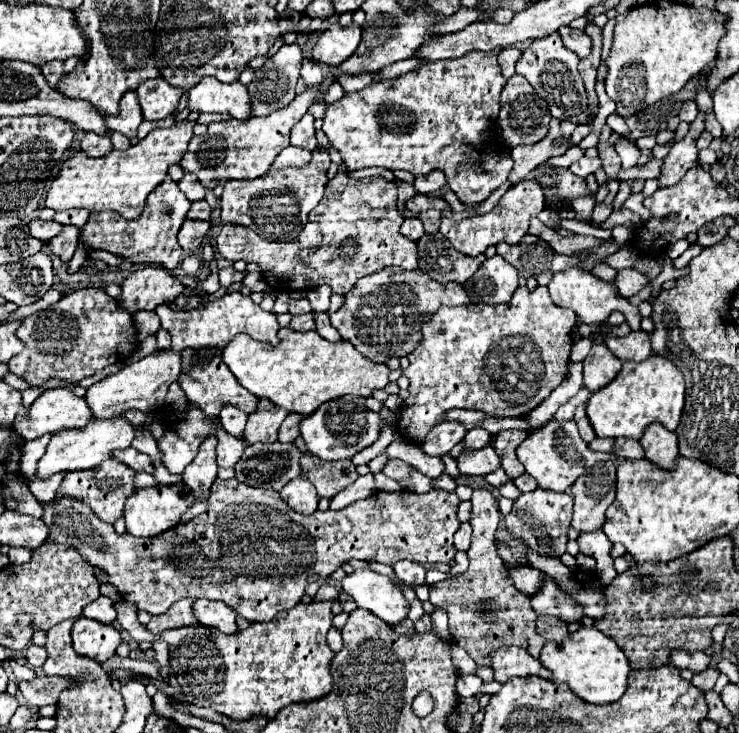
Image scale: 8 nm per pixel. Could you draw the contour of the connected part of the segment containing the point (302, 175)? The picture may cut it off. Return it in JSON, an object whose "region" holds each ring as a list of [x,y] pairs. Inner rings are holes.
{"region":[[[318,148],[318,156],[314,156],[310,160],[310,164],[306,164],[304,168],[286,168],[282,172],[274,172],[274,174],[266,174],[262,178],[256,180],[228,180],[224,184],[224,192],[222,192],[222,224],[238,224],[238,226],[246,226],[250,230],[254,230],[258,236],[266,238],[266,240],[274,240],[274,242],[292,242],[294,238],[298,238],[298,234],[302,232],[302,228],[308,222],[308,214],[314,206],[320,204],[320,198],[324,194],[324,188],[328,184],[328,172],[330,168],[330,156],[326,150]]]}

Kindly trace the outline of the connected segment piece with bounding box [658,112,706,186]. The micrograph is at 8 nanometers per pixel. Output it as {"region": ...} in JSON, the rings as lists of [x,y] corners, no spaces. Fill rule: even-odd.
{"region":[[[698,112],[696,120],[690,122],[690,130],[688,134],[678,140],[672,148],[670,154],[664,158],[664,166],[662,166],[662,174],[660,174],[660,186],[670,186],[676,184],[678,180],[682,180],[682,176],[698,166],[698,148],[696,148],[696,140],[698,136],[704,132],[704,120],[706,114]]]}

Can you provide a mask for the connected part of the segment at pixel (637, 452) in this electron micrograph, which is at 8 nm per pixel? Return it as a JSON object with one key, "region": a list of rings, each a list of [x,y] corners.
{"region":[[[618,438],[614,442],[612,452],[618,458],[626,458],[626,460],[640,460],[640,458],[644,458],[644,450],[642,450],[640,442],[638,440],[630,440],[630,438]]]}

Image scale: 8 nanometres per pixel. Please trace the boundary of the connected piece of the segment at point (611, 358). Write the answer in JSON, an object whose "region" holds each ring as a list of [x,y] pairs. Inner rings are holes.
{"region":[[[596,342],[584,360],[584,386],[590,392],[596,392],[610,384],[620,368],[622,362],[602,342]]]}

